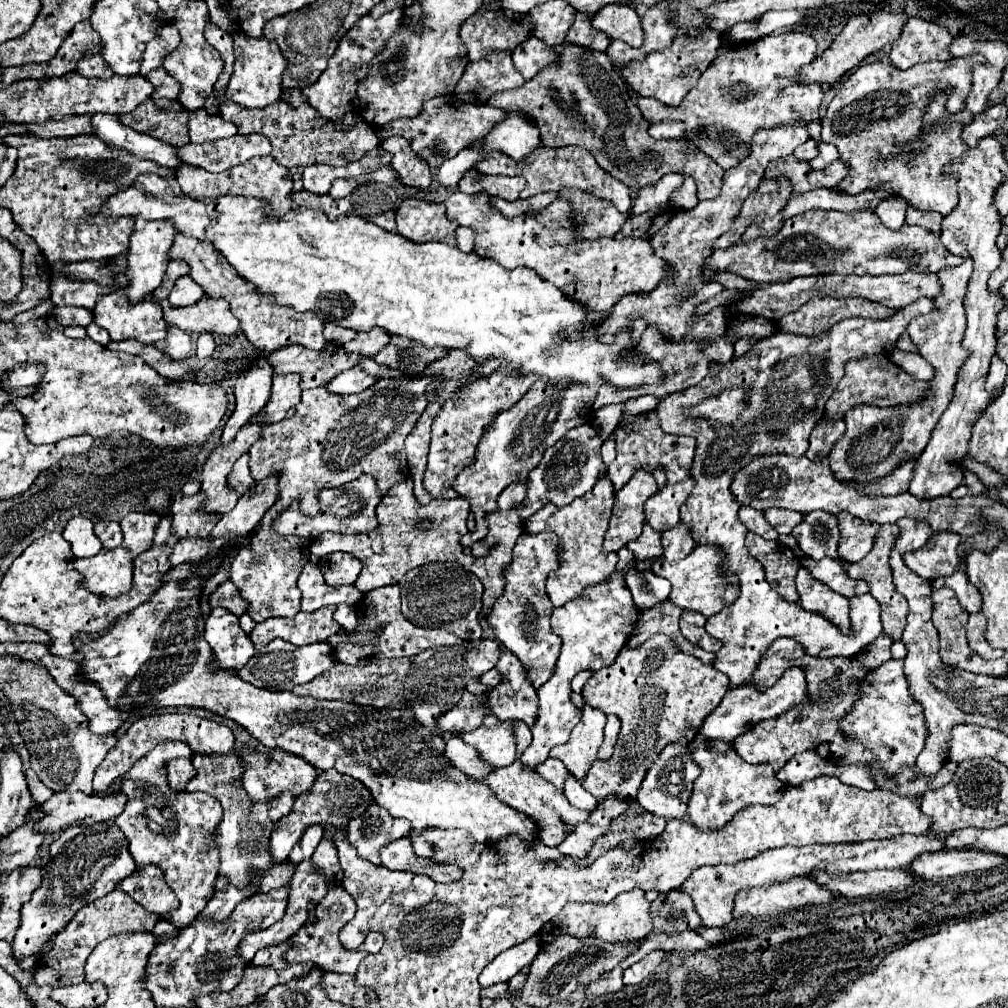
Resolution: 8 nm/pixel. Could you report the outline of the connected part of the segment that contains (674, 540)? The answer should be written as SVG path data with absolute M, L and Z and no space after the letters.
M676 525L668 531L664 531L664 559L666 561L680 561L686 555L690 555L696 547L692 533L686 525Z

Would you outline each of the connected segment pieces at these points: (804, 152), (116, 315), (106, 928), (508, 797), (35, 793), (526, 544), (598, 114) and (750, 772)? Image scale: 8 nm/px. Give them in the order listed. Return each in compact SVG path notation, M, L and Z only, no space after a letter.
M812 139L812 141L806 141L806 143L800 145L792 155L798 157L798 159L814 159L814 157L818 155L818 143L816 143L814 139Z
M122 291L116 293L108 293L104 297L98 297L96 307L94 307L94 323L102 325L108 333L112 341L122 341L122 339L136 339L142 341L146 345L160 341L162 337L166 337L166 321L162 317L162 307L150 299L138 301L136 305L128 301L128 297Z
M116 887L112 893L106 897L94 901L92 905L84 905L74 919L54 937L54 947L46 957L38 959L38 969L34 973L34 979L38 985L52 985L52 987L62 987L62 985L76 985L84 981L84 963L86 957L94 951L94 947L118 933L128 933L128 931L152 931L154 925L160 921L154 913L148 913L138 905L128 893L122 893L120 887Z
M514 721L514 733L516 733L516 739L518 739L518 759L514 761L514 765L510 767L502 767L502 769L496 769L494 773L490 773L490 777L486 777L486 785L490 785L490 789L494 791L494 795L504 801L506 805L510 805L512 809L524 813L526 817L530 817L536 827L538 827L538 837L550 845L550 847L558 847L574 829L576 825L580 825L582 821L588 819L588 811L580 811L576 807L572 807L566 799L564 793L560 793L550 781L546 781L540 773L536 773L534 769L526 767L522 761L520 761L520 755L526 751L526 747L530 745L532 741L532 733L528 729L526 723L522 721Z
M32 769L26 771L26 781L28 781L28 789L30 789L30 795L32 795L34 803L42 805L52 797L52 791L38 779L38 775Z
M524 531L512 551L512 565L506 567L506 591L488 615L496 639L500 639L504 647L522 661L526 677L534 689L542 687L552 677L562 647L562 639L550 631L550 613L554 605L544 589L548 575L560 567L558 551L560 537L556 533L532 535Z
M562 43L558 47L558 53L562 53L562 65L558 69L544 69L534 77L532 81L524 83L518 89L510 89L506 93L496 93L488 105L498 107L502 111L518 111L522 113L530 123L534 123L538 129L542 129L542 143L546 147L566 147L566 145L578 145L588 149L598 165L608 171L612 177L620 179L628 187L646 187L658 183L668 171L678 171L684 175L692 175L692 179L698 185L698 199L714 199L720 193L724 169L716 165L710 157L706 157L702 151L692 151L686 155L686 141L682 139L668 139L658 141L648 135L648 121L640 113L638 105L632 101L628 87L620 75L620 71L608 61L606 53L598 53L592 49L582 49L578 45Z
M702 735L696 737L694 745L696 747L694 747L692 759L700 765L702 773L694 783L688 815L694 821L694 825L698 825L698 829L720 829L740 809L748 805L754 805L754 803L774 805L782 799L786 785L778 781L770 765L750 765L742 761L734 749L730 749L730 753L714 753L712 749L708 749L708 739Z

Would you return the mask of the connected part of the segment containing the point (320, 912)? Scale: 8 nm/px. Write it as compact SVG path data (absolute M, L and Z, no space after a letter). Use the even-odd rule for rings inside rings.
M340 885L332 887L330 893L324 897L324 901L316 907L314 923L306 925L306 927L302 927L302 929L298 929L294 933L292 945L284 953L284 959L288 963L314 963L316 967L320 967L324 971L338 971L338 973L354 975L360 961L366 957L366 953L364 951L348 951L348 949L344 949L340 939L338 939L340 929L354 917L354 913L356 913L354 899Z

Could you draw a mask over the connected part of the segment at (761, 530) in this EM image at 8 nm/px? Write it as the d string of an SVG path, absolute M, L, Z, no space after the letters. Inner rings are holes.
M744 505L738 515L740 515L742 523L748 527L748 531L752 531L752 533L764 537L764 539L770 539L770 541L776 541L776 539L778 539L776 529L764 519L764 513L762 513L762 511Z

